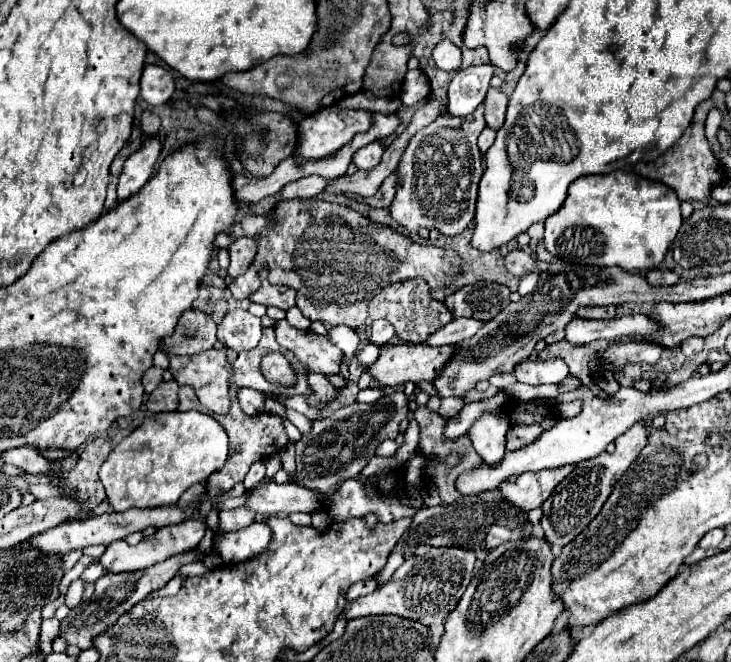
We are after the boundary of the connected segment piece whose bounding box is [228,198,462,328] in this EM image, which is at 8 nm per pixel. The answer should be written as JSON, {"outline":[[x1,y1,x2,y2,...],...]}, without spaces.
{"outline":[[288,200,274,208,278,220,274,230,266,228,264,216,244,218,228,230,230,236,260,236,260,246,254,264,248,272,228,286,236,300,244,300,260,286,260,270,268,270,268,282,294,288,308,300,300,300,298,308,308,320,322,320,330,326,346,324,360,328,368,318,368,302,384,286,408,278,424,278,430,288,448,288,462,274,462,258,446,246,424,246,408,236,398,234,390,226,382,226,362,216,360,212,336,202]]}

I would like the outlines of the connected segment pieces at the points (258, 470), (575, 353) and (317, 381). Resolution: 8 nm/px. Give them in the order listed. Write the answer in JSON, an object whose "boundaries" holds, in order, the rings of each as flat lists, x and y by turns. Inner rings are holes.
{"boundaries":[[[260,460,260,462,254,462,252,466,250,466,250,472,246,474,246,478,244,478,244,486,246,486,246,490,250,490,256,482,260,482,260,480,264,480,264,462]],[[562,340,562,342,556,342,552,346,546,346,538,356,548,360,552,356,560,356,564,358,564,362,568,364,570,368,570,374,576,374,584,384,593,390,601,399,608,400,609,395,598,388,596,382,592,376,590,376,590,360,598,358,604,354,604,350,610,346,610,342,590,342,588,346,572,346,568,340]],[[312,374,312,392,318,394,318,400,324,404,334,396,334,386,324,378,324,374]]]}

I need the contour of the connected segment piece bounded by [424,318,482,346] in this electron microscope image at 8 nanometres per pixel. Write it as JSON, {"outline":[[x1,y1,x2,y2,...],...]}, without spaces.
{"outline":[[454,318,446,326,436,330,434,334,430,334,424,344,426,346,446,346,446,344,452,346,452,344,462,342,464,338,476,334,476,330,480,326,482,326,482,322,476,322,474,318]]}

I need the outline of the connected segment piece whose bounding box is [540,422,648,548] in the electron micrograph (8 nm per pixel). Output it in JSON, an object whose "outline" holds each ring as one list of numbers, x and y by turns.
{"outline":[[638,422,636,426,632,426,632,430,628,430,628,434,622,434,620,438,616,438,614,442,616,450,612,454,600,454,596,458,590,458,588,462,580,462,580,466,576,466,572,474,556,486,550,498,542,504,544,514,540,520,544,528,544,536,554,546,562,548,568,542,572,542,572,538,576,538,588,526,588,522,600,512,600,506,606,502,620,474,624,474,624,470,632,464,632,460,646,446,646,436,648,436,648,430,644,428,644,422]]}

